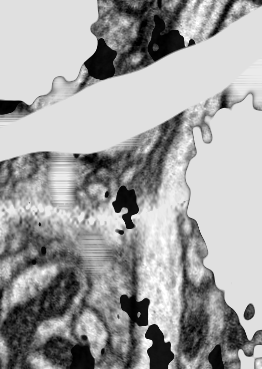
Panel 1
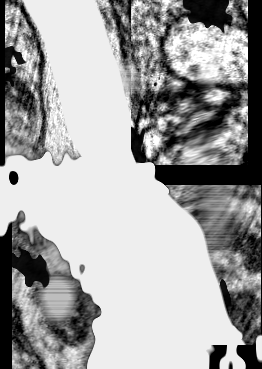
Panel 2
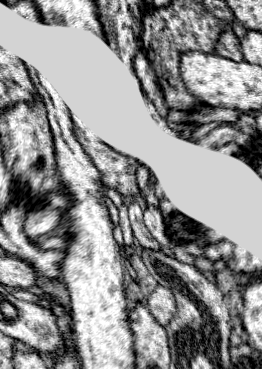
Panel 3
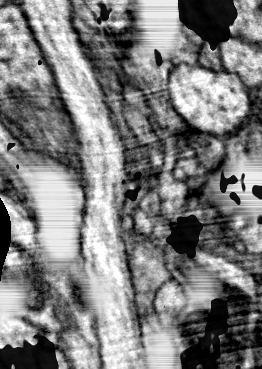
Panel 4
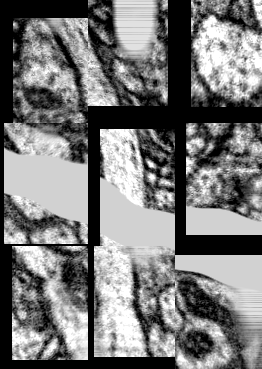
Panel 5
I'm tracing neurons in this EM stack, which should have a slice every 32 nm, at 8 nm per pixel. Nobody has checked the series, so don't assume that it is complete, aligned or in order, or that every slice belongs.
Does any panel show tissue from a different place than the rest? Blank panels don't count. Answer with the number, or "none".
none

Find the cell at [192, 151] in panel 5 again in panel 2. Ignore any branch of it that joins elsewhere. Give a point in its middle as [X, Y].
[166, 123]

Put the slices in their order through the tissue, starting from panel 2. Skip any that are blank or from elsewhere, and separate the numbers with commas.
2, 5, 1, 4, 3

